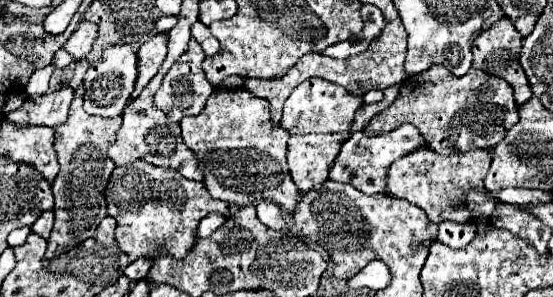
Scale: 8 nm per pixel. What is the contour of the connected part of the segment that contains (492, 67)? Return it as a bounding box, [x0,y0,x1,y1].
[472,19,532,105]

